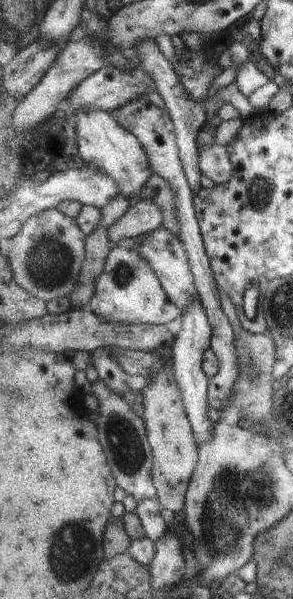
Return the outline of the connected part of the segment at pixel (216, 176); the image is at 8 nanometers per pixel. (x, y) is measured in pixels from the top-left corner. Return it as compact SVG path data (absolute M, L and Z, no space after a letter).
M217 142L212 147L201 149L200 153L202 172L216 185L227 184L234 178L235 165L228 147Z

